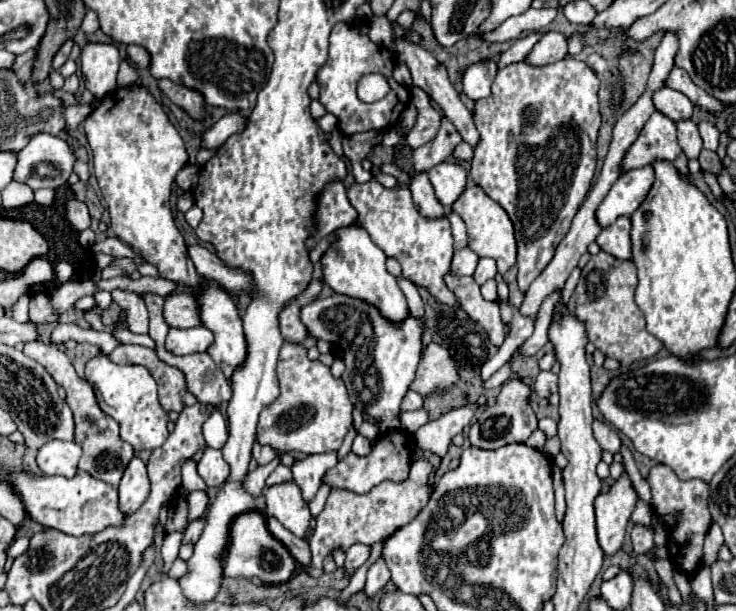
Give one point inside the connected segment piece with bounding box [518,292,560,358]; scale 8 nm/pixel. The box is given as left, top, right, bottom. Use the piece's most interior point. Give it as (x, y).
(535, 343)

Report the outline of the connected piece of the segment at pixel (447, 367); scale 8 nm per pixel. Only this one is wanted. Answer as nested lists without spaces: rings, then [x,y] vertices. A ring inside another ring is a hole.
[[[430,344],[418,364],[416,380],[412,382],[412,390],[426,396],[438,390],[446,390],[458,380],[458,368],[448,348],[440,344]]]

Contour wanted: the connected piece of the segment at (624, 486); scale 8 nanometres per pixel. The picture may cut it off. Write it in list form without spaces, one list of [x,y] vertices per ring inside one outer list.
[[[622,474],[622,478],[614,482],[608,494],[600,494],[594,506],[598,544],[606,556],[612,556],[622,548],[626,524],[636,506],[636,492],[628,474]]]

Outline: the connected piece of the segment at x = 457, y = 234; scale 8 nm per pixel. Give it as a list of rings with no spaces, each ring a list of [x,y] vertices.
[[[450,214],[448,216],[448,220],[450,220],[450,226],[452,226],[452,238],[454,238],[454,248],[456,250],[460,250],[460,248],[464,248],[466,244],[468,244],[468,236],[466,236],[466,226],[464,226],[464,222],[462,222],[462,218],[458,216],[458,214]]]

